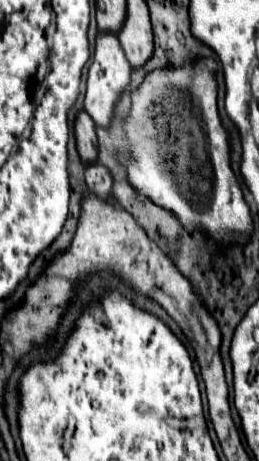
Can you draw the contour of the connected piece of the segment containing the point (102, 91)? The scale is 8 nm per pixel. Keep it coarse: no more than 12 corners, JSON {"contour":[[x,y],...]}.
{"contour":[[99,33],[85,111],[111,125],[131,69],[117,37]]}

